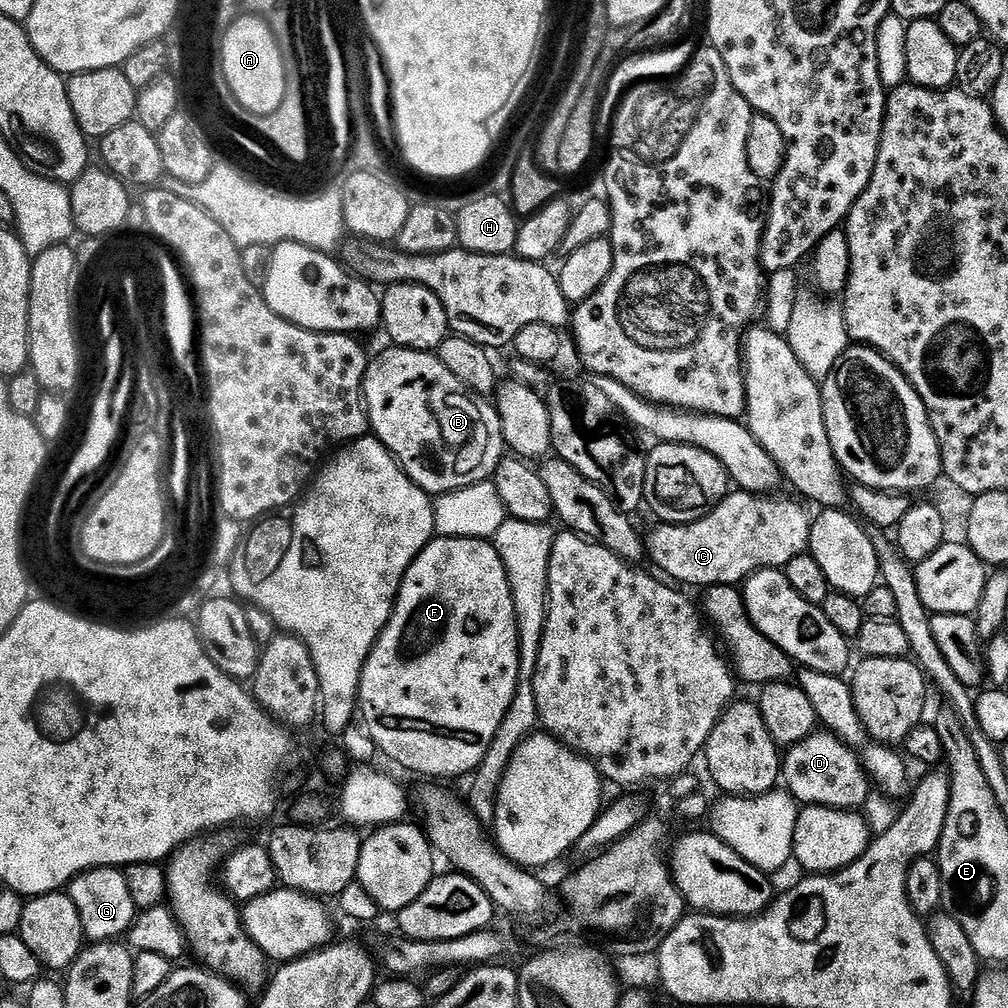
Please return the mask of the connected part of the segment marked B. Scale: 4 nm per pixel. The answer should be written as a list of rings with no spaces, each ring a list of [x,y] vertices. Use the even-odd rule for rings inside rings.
[[[389,347],[389,352],[384,352],[380,357],[373,359],[368,365],[368,372],[364,376],[364,391],[362,393],[363,403],[366,405],[368,422],[375,439],[379,440],[389,452],[396,458],[397,464],[403,468],[405,474],[419,486],[423,492],[429,494],[443,494],[446,492],[456,492],[460,488],[469,488],[475,484],[480,484],[483,480],[492,480],[496,475],[496,468],[501,460],[506,456],[506,445],[504,435],[502,434],[502,422],[500,416],[496,413],[495,407],[485,397],[470,391],[442,362],[431,352],[415,352],[409,348]]]

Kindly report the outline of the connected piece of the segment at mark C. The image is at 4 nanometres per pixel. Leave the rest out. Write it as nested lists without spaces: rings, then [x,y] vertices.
[[[732,490],[709,516],[692,524],[657,523],[657,528],[646,536],[647,555],[650,560],[652,556],[669,581],[677,580],[672,581],[677,585],[736,586],[759,569],[783,570],[790,558],[798,558],[809,551],[812,520],[803,503],[772,499],[776,498]]]

